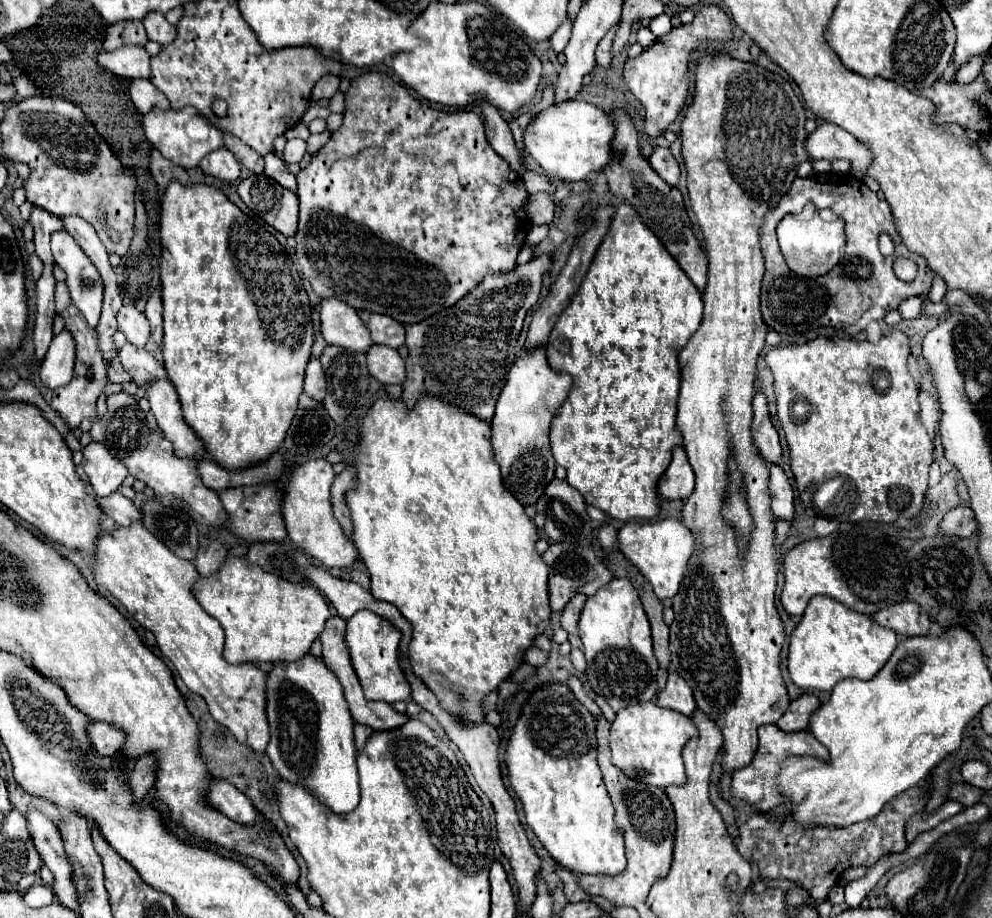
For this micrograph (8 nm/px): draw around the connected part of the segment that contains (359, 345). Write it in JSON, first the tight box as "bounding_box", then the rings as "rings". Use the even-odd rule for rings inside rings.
{"bounding_box":[320,299,372,353],"rings":[[[324,299],[320,309],[322,335],[328,345],[338,345],[342,349],[354,349],[356,353],[368,353],[372,347],[372,337],[356,309],[338,299]]]}

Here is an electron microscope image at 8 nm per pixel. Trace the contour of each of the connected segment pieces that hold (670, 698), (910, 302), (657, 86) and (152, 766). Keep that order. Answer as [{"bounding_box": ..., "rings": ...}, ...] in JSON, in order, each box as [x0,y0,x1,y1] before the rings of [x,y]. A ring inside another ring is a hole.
[{"bounding_box":[656,671,696,715],"rings":[[[676,671],[668,673],[668,683],[666,683],[664,691],[660,693],[660,697],[656,699],[656,703],[664,709],[674,709],[674,711],[684,713],[684,715],[692,715],[696,709],[690,687]]]},{"bounding_box":[898,297,922,319],"rings":[[[908,297],[906,301],[902,301],[902,305],[898,305],[898,311],[900,311],[902,319],[918,317],[922,311],[922,297]]]},{"bounding_box":[624,5,734,159],"rings":[[[704,5],[696,11],[696,17],[688,25],[674,27],[670,33],[662,35],[656,39],[656,43],[648,49],[642,51],[640,57],[636,59],[626,59],[624,67],[624,81],[632,95],[644,105],[646,111],[646,125],[644,125],[644,135],[640,139],[642,155],[648,159],[650,153],[654,151],[654,139],[666,131],[666,127],[676,121],[680,115],[686,95],[688,95],[688,65],[690,57],[696,49],[704,47],[704,43],[726,43],[734,39],[734,25],[730,17],[716,5]]]},{"bounding_box":[128,753,156,797],"rings":[[[144,753],[142,759],[136,761],[134,771],[128,777],[130,787],[134,789],[134,795],[138,797],[146,797],[148,789],[154,785],[154,773],[156,773],[156,757],[152,757],[152,753]]]}]

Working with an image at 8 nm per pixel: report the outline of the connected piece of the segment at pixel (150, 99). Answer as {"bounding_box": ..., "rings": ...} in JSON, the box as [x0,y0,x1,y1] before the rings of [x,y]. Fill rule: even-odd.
{"bounding_box":[130,79,170,113],"rings":[[[134,79],[130,85],[130,97],[140,113],[148,113],[154,107],[170,109],[168,99],[156,85],[152,85],[150,79]]]}

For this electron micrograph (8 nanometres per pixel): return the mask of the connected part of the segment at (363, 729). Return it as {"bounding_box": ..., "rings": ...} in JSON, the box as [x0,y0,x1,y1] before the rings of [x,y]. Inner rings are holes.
{"bounding_box":[354,725,372,751],"rings":[[[354,725],[354,737],[356,737],[356,747],[358,747],[358,751],[362,751],[364,749],[364,745],[366,745],[366,741],[368,741],[368,737],[372,735],[372,729],[370,727],[366,727],[366,725]]]}

